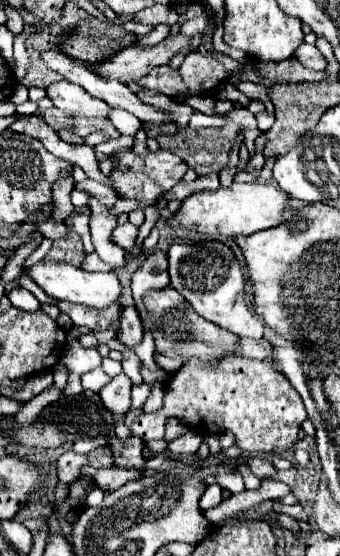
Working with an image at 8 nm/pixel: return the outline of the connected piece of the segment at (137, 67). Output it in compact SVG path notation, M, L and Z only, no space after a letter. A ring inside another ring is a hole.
M178 33L174 37L164 39L156 47L130 45L130 47L114 53L112 57L108 57L102 63L88 65L88 69L94 71L102 79L114 79L124 85L130 85L130 83L136 83L142 77L146 77L152 67L168 63L178 51L186 49L188 39L190 37L184 37Z

